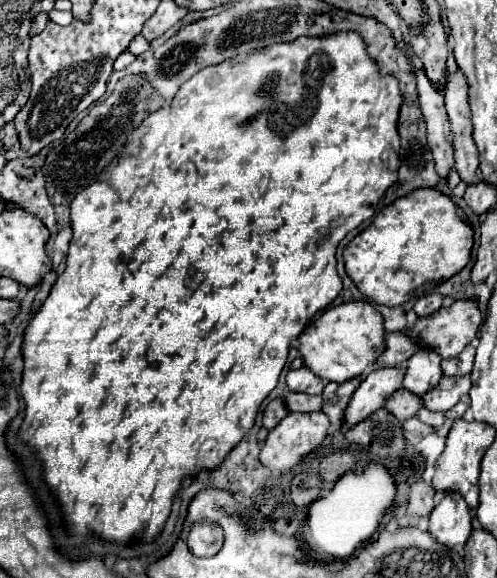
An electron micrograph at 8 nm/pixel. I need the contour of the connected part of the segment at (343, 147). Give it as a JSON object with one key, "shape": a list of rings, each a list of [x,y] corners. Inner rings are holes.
{"shape":[[[340,31],[340,33],[326,35],[326,37],[298,37],[292,43],[276,43],[270,47],[254,49],[250,53],[244,53],[234,59],[226,59],[218,65],[206,67],[200,73],[196,73],[190,81],[186,81],[186,85],[182,85],[182,89],[176,93],[176,97],[172,99],[170,105],[150,113],[142,121],[142,125],[138,129],[134,129],[134,133],[130,133],[128,143],[124,145],[124,151],[118,157],[114,157],[114,161],[110,161],[110,165],[100,173],[100,179],[96,183],[88,185],[86,189],[82,189],[74,197],[74,201],[72,201],[74,239],[68,249],[68,265],[66,265],[64,273],[58,277],[58,281],[54,283],[54,287],[52,287],[48,299],[44,301],[44,305],[40,307],[40,311],[30,319],[26,333],[24,333],[24,347],[22,347],[22,357],[24,357],[22,397],[26,401],[26,419],[22,425],[22,439],[26,443],[30,443],[38,451],[40,459],[44,461],[44,481],[52,487],[54,495],[58,497],[62,513],[64,513],[64,521],[68,523],[68,531],[72,533],[72,537],[80,539],[82,535],[92,533],[92,535],[100,535],[102,539],[112,539],[112,541],[120,541],[120,543],[126,543],[132,539],[152,541],[162,531],[162,527],[170,515],[172,499],[174,499],[174,493],[180,489],[182,479],[186,475],[196,475],[200,471],[216,469],[224,461],[224,457],[230,453],[230,449],[254,425],[260,403],[276,387],[280,371],[286,365],[290,343],[304,331],[308,317],[314,317],[318,311],[322,311],[326,305],[330,305],[342,289],[338,273],[336,273],[338,243],[346,237],[346,233],[350,233],[352,229],[356,229],[360,223],[364,223],[366,219],[370,219],[376,213],[374,203],[378,203],[384,197],[386,189],[392,187],[398,179],[398,167],[400,167],[398,113],[400,113],[400,105],[402,105],[402,93],[398,89],[398,79],[392,75],[380,73],[380,67],[372,61],[372,57],[366,51],[364,39],[356,31]],[[190,269],[196,271],[194,277],[188,275]]]}

